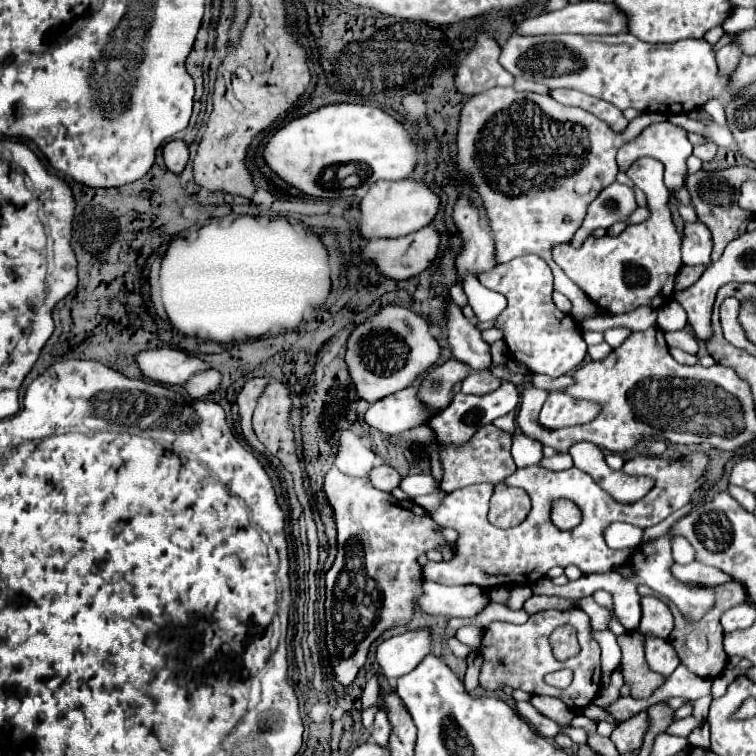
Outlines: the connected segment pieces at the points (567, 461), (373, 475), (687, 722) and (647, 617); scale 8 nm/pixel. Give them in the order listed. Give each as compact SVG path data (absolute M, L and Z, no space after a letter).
M556 454L552 458L542 458L540 466L546 470L568 470L572 468L572 458L570 454Z
M376 466L372 472L370 472L370 482L374 484L374 488L382 490L382 492L392 492L394 488L400 486L400 474L392 468L392 466Z
M688 716L688 718L682 718L682 720L672 722L666 732L668 734L674 734L674 736L688 736L696 726L700 726L700 722L696 718L692 718L692 716Z
M644 596L640 632L656 638L668 638L672 632L672 626L674 626L674 620L672 620L670 608L656 596Z

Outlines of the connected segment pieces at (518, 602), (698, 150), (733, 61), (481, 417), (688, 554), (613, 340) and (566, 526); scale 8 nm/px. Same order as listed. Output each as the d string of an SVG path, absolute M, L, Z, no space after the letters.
M528 586L514 588L514 590L510 592L510 598L508 598L506 606L510 606L512 610L518 610L518 608L522 608L522 604L526 602L526 598L530 598L530 596L532 596L532 590L530 590Z
M706 138L706 140L708 140L706 144L694 146L694 156L698 156L702 162L710 162L716 156L716 150L718 150L718 146L710 138Z
M728 44L728 46L720 48L718 54L716 54L720 72L722 72L722 74L730 74L730 72L738 66L740 58L742 58L742 50L738 48L738 44Z
M502 380L502 386L498 390L494 390L492 394L486 394L486 396L464 396L464 394L456 394L452 404L442 410L438 416L434 416L428 426L434 430L436 434L436 440L440 444L448 444L448 446L462 446L466 444L474 432L484 426L484 424L490 424L494 422L498 416L504 416L508 414L510 410L516 408L516 404L520 402L520 396L518 396L518 390L516 386L510 382L510 380Z
M674 537L672 539L672 555L674 561L682 565L692 563L695 560L695 550L691 544L682 537Z
M614 328L614 330L606 330L604 336L606 336L606 342L612 346L612 348L618 348L626 338L628 338L630 330L626 328Z
M554 500L551 509L551 520L562 530L572 530L580 524L578 506L572 500Z

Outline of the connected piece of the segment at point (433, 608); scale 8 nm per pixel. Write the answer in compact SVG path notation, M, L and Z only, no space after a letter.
M424 580L418 604L430 616L476 616L492 600L488 590L478 586L444 586Z

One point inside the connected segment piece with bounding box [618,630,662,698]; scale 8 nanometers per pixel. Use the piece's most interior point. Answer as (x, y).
(638, 677)

